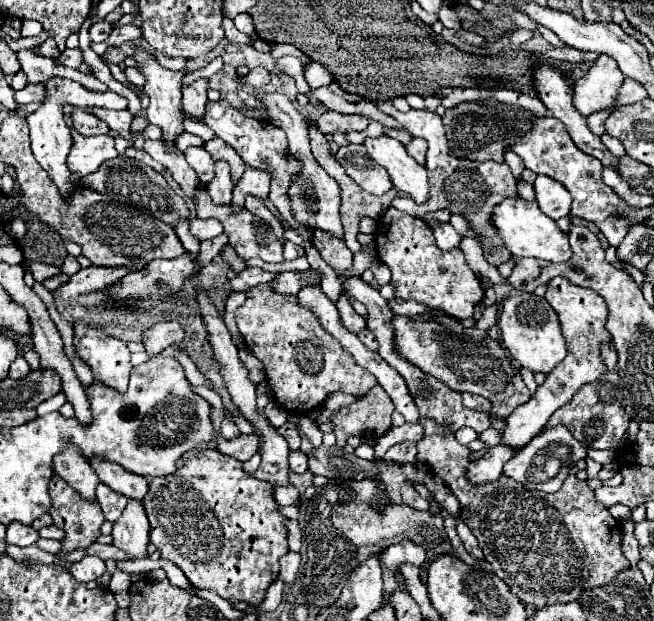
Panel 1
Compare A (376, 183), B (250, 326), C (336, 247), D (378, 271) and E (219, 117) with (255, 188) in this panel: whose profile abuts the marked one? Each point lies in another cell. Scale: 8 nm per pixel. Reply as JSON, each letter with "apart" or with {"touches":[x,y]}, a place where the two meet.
{"A":"apart","B":"apart","C":"apart","D":"apart","E":{"touches":[265,171]}}

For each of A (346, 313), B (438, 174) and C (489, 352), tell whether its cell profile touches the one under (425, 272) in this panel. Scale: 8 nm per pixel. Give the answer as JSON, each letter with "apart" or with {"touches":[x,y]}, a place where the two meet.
{"A":"apart","B":{"touches":[404,212]},"C":{"touches":[451,316]}}

